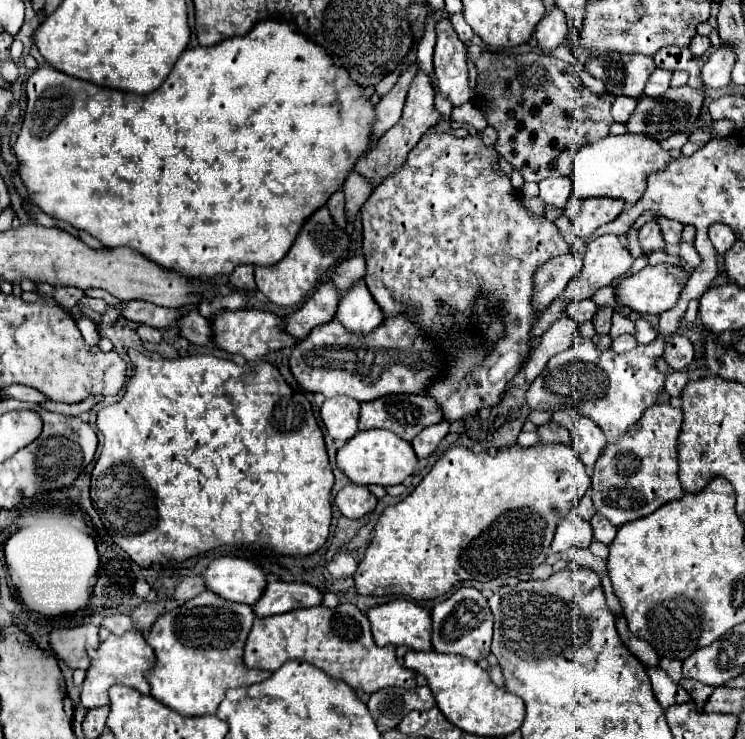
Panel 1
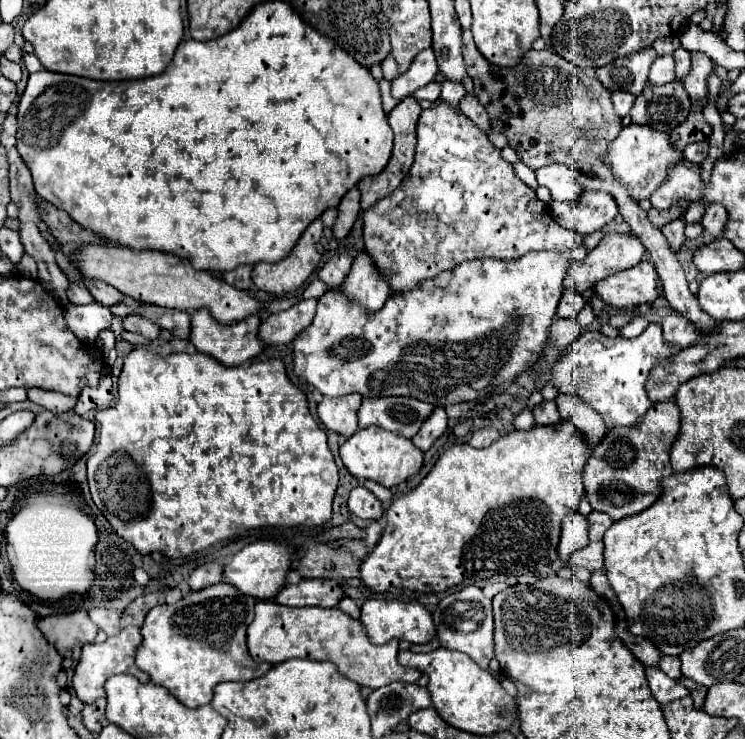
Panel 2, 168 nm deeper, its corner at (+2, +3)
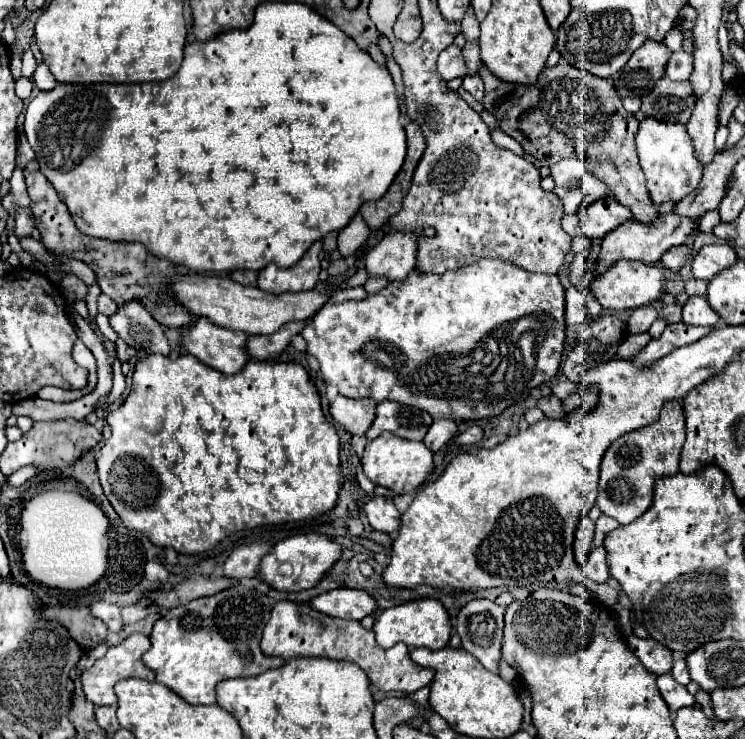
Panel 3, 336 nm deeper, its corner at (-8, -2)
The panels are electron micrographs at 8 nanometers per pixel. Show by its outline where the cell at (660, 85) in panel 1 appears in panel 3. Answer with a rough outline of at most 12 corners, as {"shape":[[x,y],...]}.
{"shape":[[674,52],[666,78],[682,82],[692,74],[692,54]]}

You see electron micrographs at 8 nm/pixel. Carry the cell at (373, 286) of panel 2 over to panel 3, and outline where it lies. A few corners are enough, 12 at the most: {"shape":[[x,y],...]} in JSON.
{"shape":[[392,232],[366,254],[370,278],[416,268],[414,234]]}

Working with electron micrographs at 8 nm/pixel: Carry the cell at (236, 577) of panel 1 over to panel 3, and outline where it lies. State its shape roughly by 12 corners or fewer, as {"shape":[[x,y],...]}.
{"shape":[[296,534],[262,556],[256,578],[300,592],[340,558],[322,534]]}

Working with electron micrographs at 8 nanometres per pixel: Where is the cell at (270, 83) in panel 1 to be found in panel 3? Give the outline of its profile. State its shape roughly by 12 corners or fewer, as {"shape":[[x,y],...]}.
{"shape":[[300,2],[26,108],[92,238],[294,266],[406,156]]}

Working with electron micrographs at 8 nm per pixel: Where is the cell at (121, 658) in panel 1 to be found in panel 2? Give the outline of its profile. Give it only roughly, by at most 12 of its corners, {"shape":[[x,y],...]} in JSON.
{"shape":[[128,625],[82,647],[74,685],[82,703],[104,697],[106,679],[150,677],[134,663],[140,629]]}

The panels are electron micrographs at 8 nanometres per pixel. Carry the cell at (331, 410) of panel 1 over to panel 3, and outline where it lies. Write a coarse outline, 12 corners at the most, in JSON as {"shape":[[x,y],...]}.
{"shape":[[338,396],[330,404],[336,424],[364,436],[376,416],[372,398]]}

